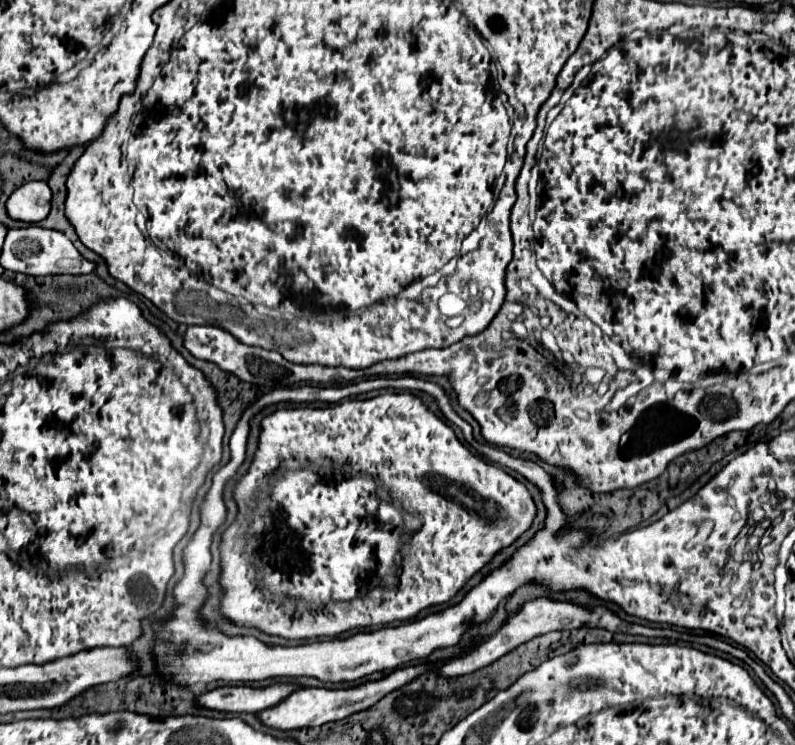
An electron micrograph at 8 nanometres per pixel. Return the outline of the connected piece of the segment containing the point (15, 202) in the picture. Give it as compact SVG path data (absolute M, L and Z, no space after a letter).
M31 181L11 193L5 203L7 215L23 223L39 223L49 215L51 189L47 181Z

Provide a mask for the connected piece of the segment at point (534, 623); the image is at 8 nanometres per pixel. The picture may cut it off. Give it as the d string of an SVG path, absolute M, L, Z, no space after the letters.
M541 597L541 599L535 599L535 601L529 601L525 603L519 613L511 615L503 627L491 637L487 639L485 643L481 643L479 647L475 647L471 653L463 655L463 657L457 657L457 659L449 659L441 665L439 669L439 675L441 677L461 677L461 675L467 675L467 673L473 673L481 667L487 667L491 665L493 661L501 659L503 655L511 653L513 649L517 649L519 645L539 637L539 635L545 635L549 631L563 631L563 629L579 629L579 627L603 627L611 633L619 631L619 633L629 633L629 635L645 635L645 637L661 637L661 631L659 629L653 629L653 627L643 627L643 625L631 625L631 623L625 623L621 621L617 615L613 615L611 611L607 611L605 607L595 607L595 609L583 609L579 605L573 605L573 603L563 603L563 601L553 601L549 597Z

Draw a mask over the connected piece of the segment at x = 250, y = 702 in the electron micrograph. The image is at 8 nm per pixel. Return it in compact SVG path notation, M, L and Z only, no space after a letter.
M271 685L265 689L253 687L219 687L201 693L195 703L203 709L213 709L221 713L259 713L279 701L283 701L297 685Z

